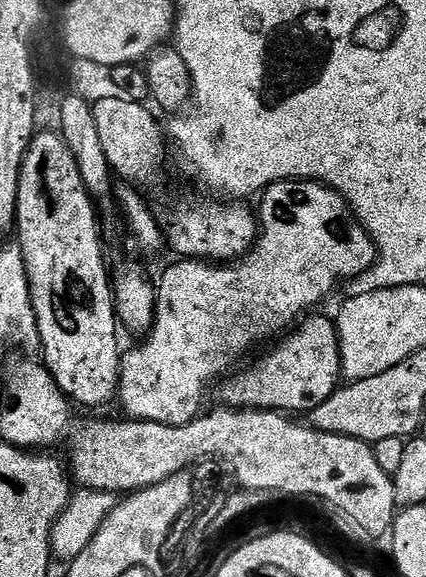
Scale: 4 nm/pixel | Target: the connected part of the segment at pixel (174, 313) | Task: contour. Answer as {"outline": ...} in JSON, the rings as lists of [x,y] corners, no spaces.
{"outline":[[[277,180],[276,183],[265,188],[259,197],[260,208],[258,207],[258,235],[256,245],[248,251],[247,256],[239,262],[205,262],[202,260],[189,260],[187,258],[177,259],[177,264],[172,264],[160,276],[160,284],[155,285],[156,289],[156,317],[152,323],[152,329],[143,337],[144,340],[137,348],[132,348],[123,353],[120,362],[120,387],[118,389],[118,401],[124,407],[123,415],[134,420],[149,420],[166,426],[182,428],[184,425],[201,415],[204,404],[204,395],[208,387],[225,379],[241,363],[240,359],[247,354],[251,348],[267,342],[271,336],[280,338],[285,335],[303,317],[311,313],[332,291],[352,279],[353,276],[362,275],[370,265],[376,262],[377,254],[374,242],[370,234],[361,224],[357,222],[352,209],[334,189],[326,184],[318,184],[314,180]]]}

